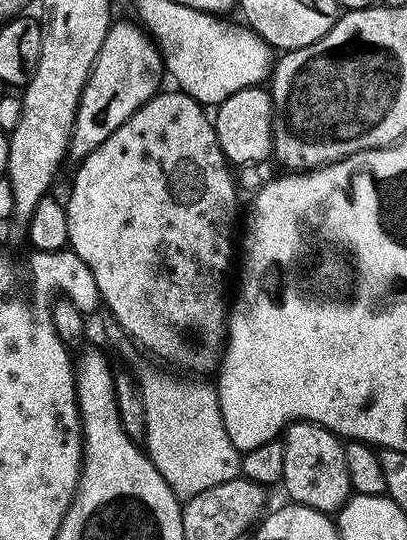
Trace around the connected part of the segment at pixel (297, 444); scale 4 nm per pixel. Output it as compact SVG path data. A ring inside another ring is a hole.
M292 421L290 425L287 426L286 429L283 430L281 434L281 441L284 449L284 471L283 478L281 480L282 487L287 488L287 493L292 502L296 505L304 505L305 507L309 507L310 509L316 509L317 511L321 511L322 513L328 515L338 514L339 510L343 508L344 503L348 501L353 495L353 490L351 487L351 480L349 479L349 463L345 463L345 444L340 438L336 437L335 434L331 433L325 427L321 427L320 425L315 425L311 421Z

